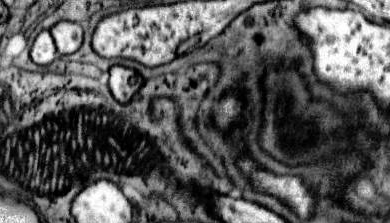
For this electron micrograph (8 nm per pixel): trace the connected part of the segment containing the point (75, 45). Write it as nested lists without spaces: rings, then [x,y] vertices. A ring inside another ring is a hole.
[[[59,22],[49,32],[61,56],[77,52],[83,44],[83,28],[77,22]]]

